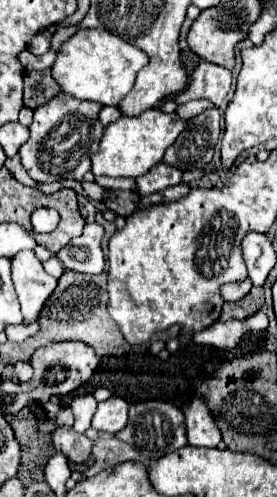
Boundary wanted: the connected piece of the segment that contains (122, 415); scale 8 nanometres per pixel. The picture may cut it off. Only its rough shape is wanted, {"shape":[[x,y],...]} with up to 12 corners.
{"shape":[[111,395],[97,405],[91,427],[117,433],[127,425],[129,403]]}

